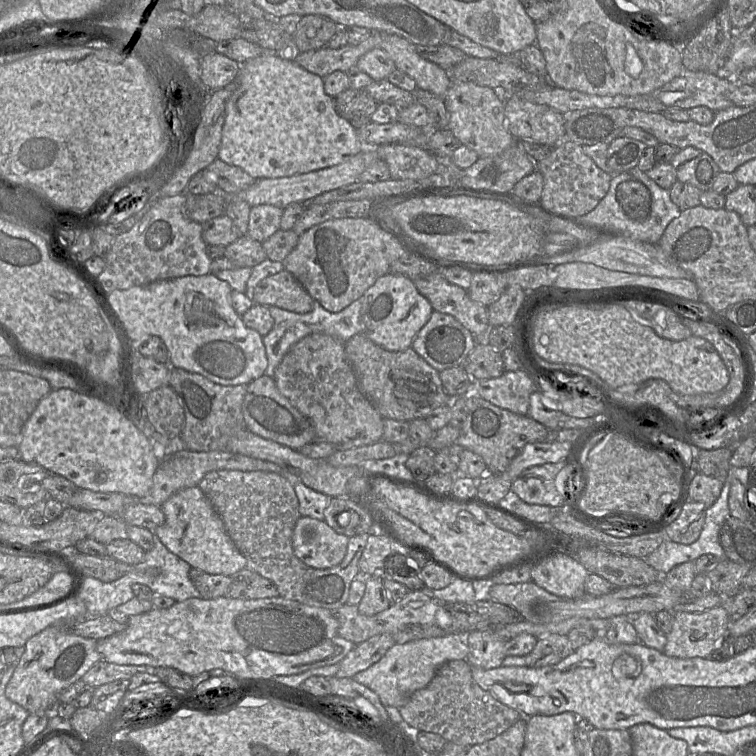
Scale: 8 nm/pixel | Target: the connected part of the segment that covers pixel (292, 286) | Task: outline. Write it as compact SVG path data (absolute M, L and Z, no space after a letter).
M287 270L261 280L252 294L255 304L306 314L313 309L313 299L297 279Z

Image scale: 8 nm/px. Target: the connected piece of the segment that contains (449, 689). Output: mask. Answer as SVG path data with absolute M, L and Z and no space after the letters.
M467 660L445 662L431 682L415 691L407 703L399 708L404 721L412 728L438 734L449 742L473 746L502 734L523 716L484 691L473 679Z

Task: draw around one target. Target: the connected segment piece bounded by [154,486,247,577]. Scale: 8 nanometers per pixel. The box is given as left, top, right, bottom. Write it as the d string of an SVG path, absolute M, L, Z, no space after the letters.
M199 486L175 493L160 508L165 515L165 522L154 533L170 552L192 568L230 577L246 567L246 558L229 537L221 517Z

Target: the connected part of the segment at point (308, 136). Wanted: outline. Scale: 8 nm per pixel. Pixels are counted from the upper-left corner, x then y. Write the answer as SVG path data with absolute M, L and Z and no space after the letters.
M263 52L241 64L237 88L226 104L218 153L222 161L240 167L256 179L282 178L336 166L364 148L358 131L336 112L335 98L325 93L323 78L273 52Z

